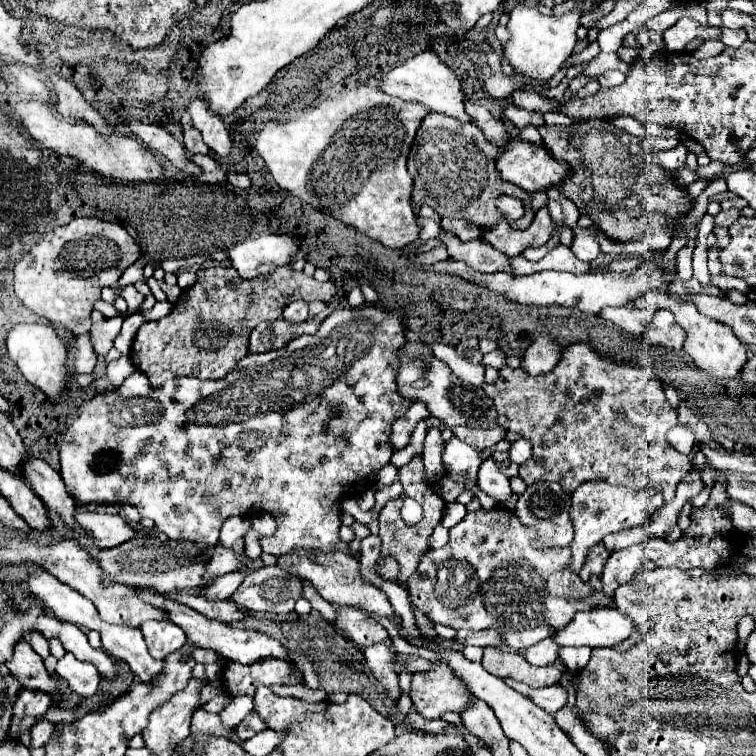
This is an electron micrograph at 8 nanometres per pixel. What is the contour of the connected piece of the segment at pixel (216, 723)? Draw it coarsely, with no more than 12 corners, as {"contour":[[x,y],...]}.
{"contour":[[204,708],[192,716],[190,738],[230,738],[234,728],[224,726],[220,714]]}

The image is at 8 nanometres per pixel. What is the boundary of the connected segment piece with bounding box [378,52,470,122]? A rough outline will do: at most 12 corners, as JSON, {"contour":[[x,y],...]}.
{"contour":[[434,52],[380,76],[386,94],[468,122],[464,92]]}

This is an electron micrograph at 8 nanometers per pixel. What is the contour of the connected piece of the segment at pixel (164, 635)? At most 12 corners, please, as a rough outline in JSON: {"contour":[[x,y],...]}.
{"contour":[[146,622],[150,654],[164,660],[186,644],[184,630],[172,622]]}

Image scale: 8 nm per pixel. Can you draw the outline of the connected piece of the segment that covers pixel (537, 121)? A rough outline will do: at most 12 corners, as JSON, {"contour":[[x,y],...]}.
{"contour":[[514,104],[504,116],[518,128],[542,126],[540,112],[526,112]]}

